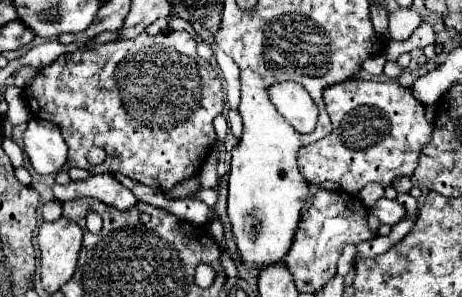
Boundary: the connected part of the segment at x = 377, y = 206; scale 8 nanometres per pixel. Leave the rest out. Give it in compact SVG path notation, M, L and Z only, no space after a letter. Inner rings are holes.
M380 198L374 202L374 206L370 206L370 212L382 222L382 224L388 224L388 226L394 226L398 224L406 210L402 204L398 204L396 200L388 200L388 198Z

